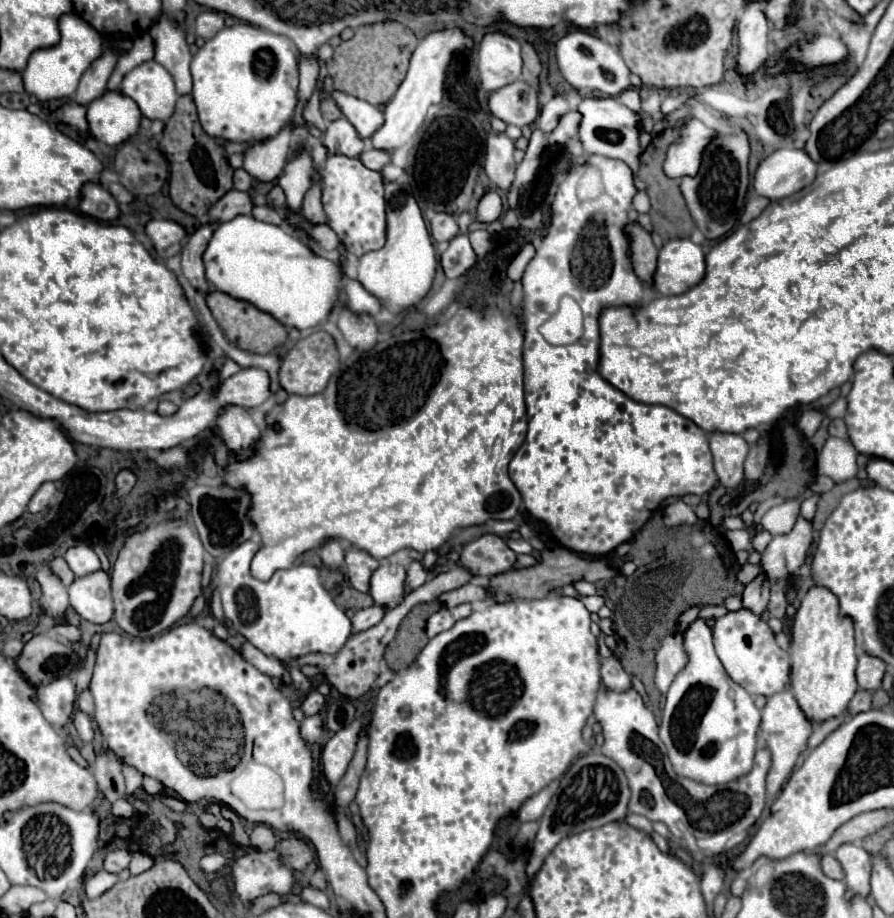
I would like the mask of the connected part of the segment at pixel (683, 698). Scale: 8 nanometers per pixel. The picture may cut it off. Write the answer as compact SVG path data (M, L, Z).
M697 617L687 627L685 649L689 663L675 677L665 695L659 725L659 737L667 747L671 765L679 775L707 785L743 777L753 765L761 713L753 705L751 695L727 675L717 659L713 635L705 619Z

